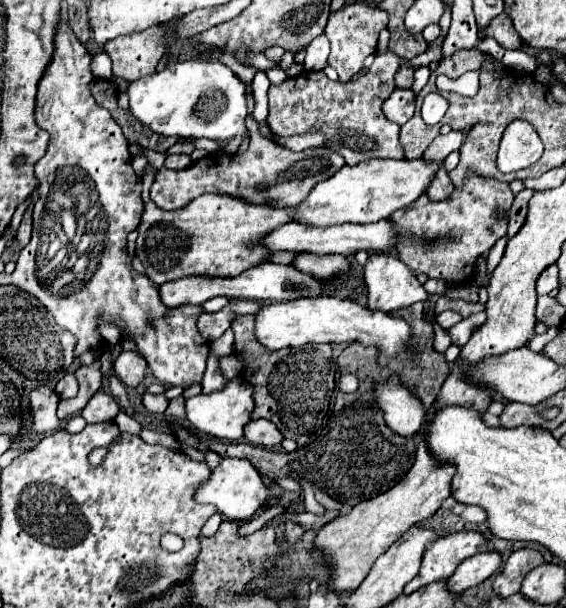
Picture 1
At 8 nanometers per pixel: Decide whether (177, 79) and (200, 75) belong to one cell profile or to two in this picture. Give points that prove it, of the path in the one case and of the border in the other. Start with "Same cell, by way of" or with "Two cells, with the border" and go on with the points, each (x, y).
Same cell, by way of (189, 75)

